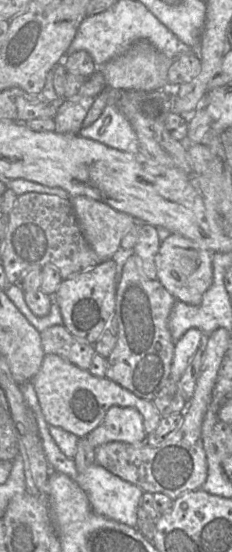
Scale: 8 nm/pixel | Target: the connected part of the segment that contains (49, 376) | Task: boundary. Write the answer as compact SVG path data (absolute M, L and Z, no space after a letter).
M56 354L45 356L32 383L46 423L50 427L60 427L71 432L78 438L85 437L95 429L113 406L136 408L143 417L147 434L153 432L162 419L151 401L140 399L107 377L94 376L87 369L82 369Z

